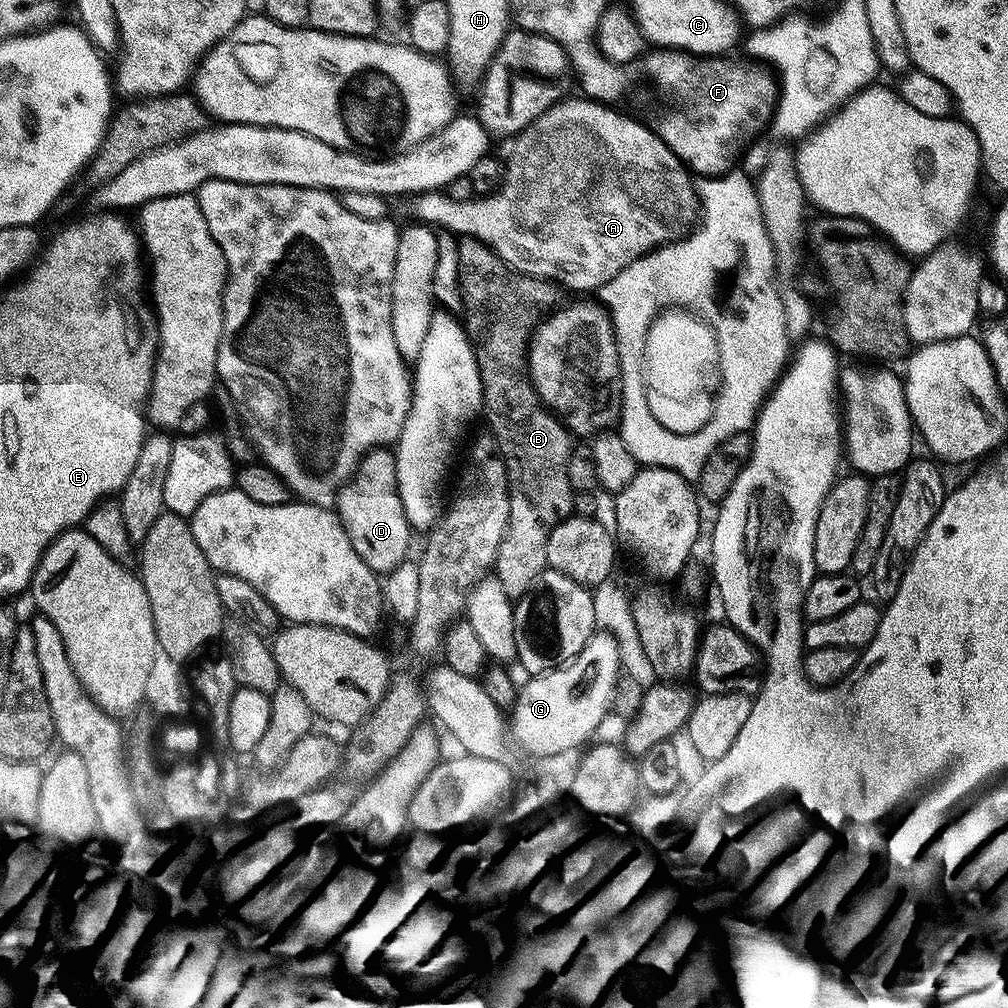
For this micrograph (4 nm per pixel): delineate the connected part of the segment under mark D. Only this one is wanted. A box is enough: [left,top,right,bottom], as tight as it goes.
[334,446,414,574]

